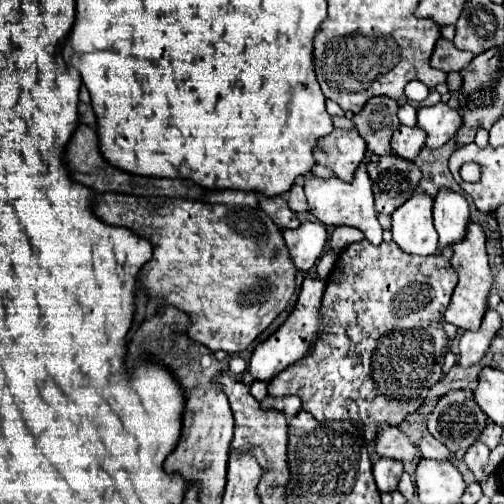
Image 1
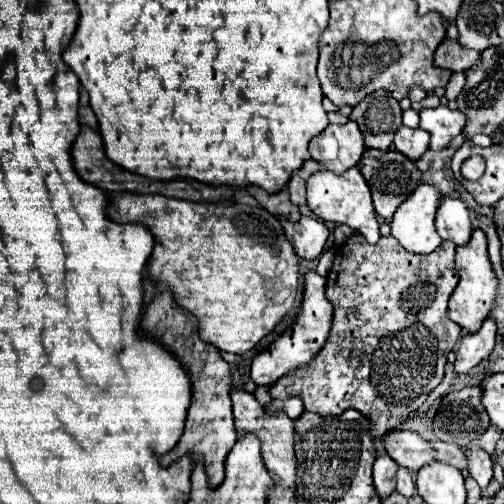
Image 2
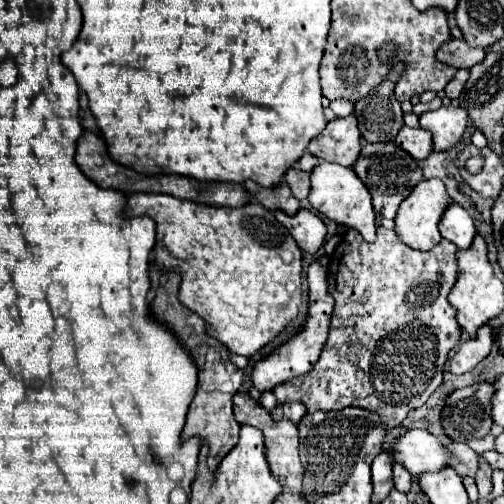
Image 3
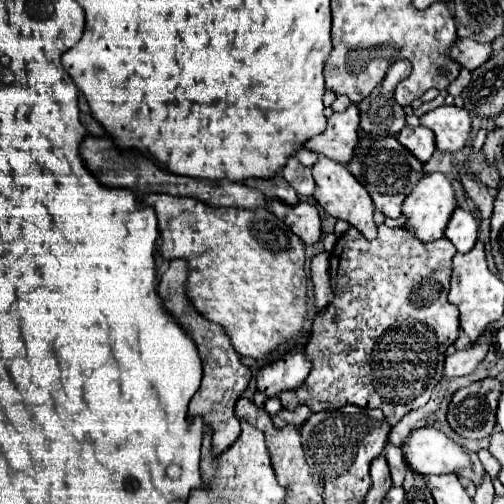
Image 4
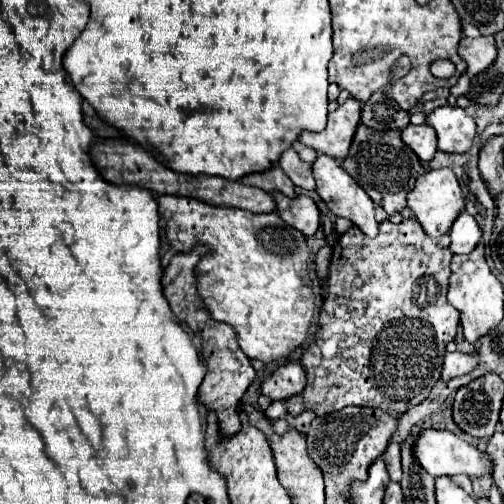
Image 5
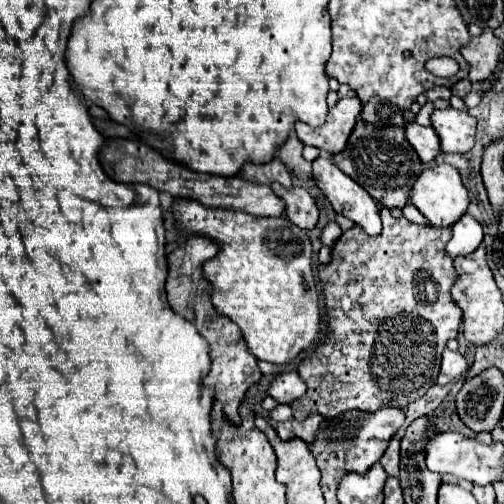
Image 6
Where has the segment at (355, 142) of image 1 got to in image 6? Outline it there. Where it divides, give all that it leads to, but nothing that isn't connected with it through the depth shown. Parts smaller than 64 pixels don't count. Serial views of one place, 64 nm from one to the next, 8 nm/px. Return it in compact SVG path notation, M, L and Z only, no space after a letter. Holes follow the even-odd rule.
M356 96L340 98L338 104L328 112L328 120L320 128L310 128L308 124L296 124L296 136L302 144L316 146L328 154L342 152L346 148L346 140L356 126L360 116L362 102Z

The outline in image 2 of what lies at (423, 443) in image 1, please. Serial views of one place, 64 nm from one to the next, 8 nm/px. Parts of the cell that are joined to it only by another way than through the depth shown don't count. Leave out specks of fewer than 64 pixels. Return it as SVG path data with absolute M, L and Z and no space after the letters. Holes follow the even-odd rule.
M432 440L432 450L436 452L436 458L440 462L446 462L450 466L456 466L458 470L466 468L466 458L464 458L464 450L454 446L454 444L444 444L440 440Z

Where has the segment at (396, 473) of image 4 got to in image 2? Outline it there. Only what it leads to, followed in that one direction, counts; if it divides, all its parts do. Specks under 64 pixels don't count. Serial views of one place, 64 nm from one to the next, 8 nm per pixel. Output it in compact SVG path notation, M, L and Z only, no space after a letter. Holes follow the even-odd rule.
M406 468L398 470L398 488L396 490L406 498L410 498L414 494L414 482L412 482L412 476Z

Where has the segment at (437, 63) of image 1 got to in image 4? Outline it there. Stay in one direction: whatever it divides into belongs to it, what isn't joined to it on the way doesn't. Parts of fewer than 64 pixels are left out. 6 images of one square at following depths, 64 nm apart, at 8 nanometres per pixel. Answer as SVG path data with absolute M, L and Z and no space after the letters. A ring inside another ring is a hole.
M460 38L454 42L454 46L448 50L448 56L458 62L460 66L474 70L478 66L482 66L492 54L492 46L490 44L478 44L472 38Z

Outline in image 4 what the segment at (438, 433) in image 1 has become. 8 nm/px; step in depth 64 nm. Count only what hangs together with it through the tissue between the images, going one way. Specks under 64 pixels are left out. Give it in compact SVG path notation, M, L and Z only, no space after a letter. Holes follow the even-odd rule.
M496 378L478 380L454 392L446 420L462 438L486 438L496 426L496 406L502 382Z

